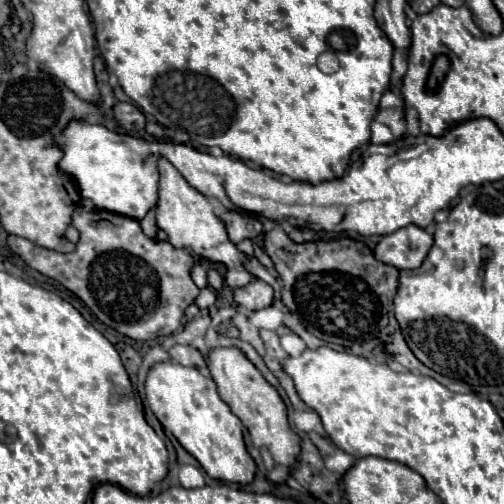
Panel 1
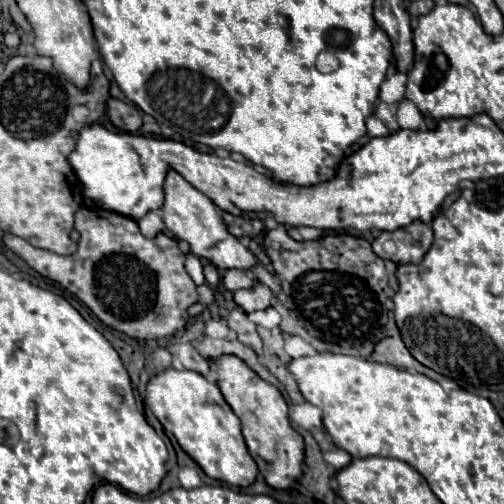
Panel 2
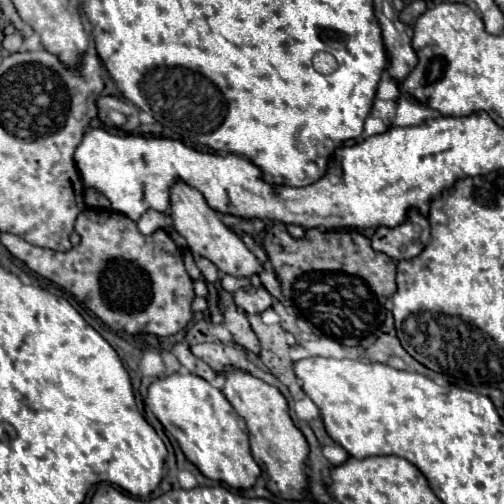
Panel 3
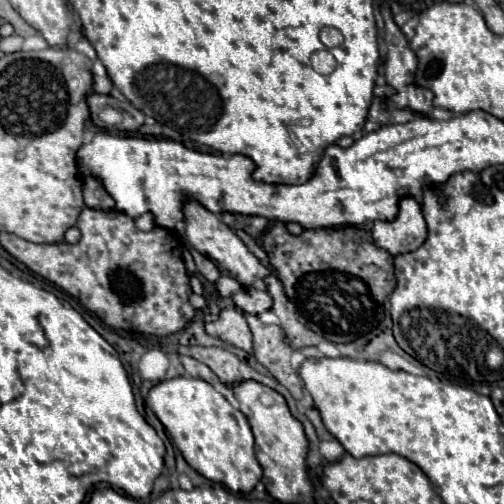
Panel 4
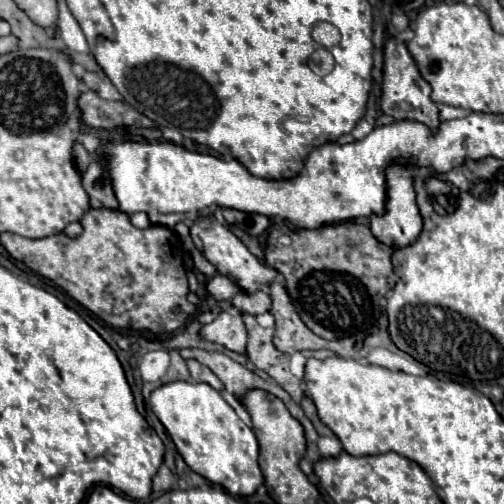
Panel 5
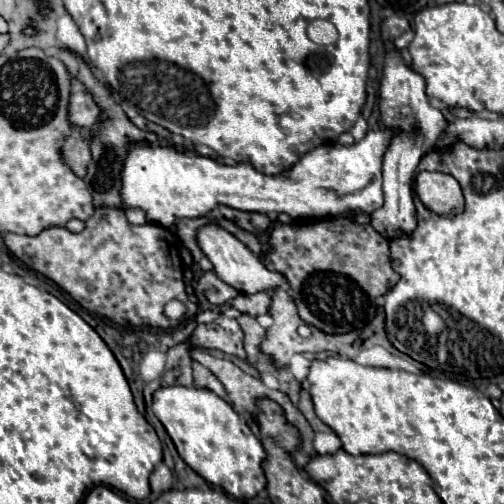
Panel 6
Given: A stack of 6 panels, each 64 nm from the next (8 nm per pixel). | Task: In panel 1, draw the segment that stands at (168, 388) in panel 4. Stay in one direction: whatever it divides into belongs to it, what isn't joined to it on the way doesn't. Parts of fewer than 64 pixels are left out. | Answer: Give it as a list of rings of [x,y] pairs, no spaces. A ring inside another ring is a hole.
[[[170,360],[158,362],[150,368],[146,378],[146,400],[160,424],[176,436],[184,450],[200,462],[210,478],[242,486],[254,480],[256,464],[246,450],[242,422],[218,396],[212,378],[202,376],[198,368],[188,368]]]

